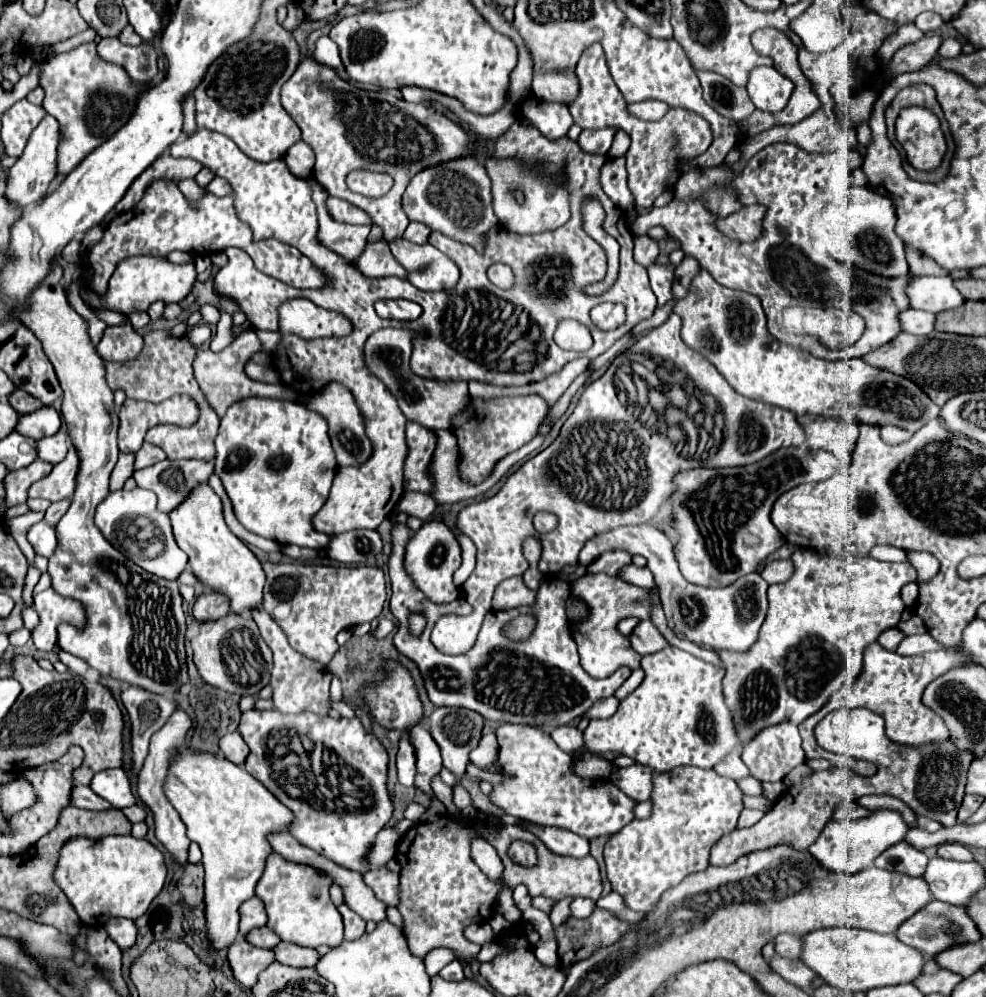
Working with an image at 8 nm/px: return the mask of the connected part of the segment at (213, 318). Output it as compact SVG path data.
M205 304L200 308L202 319L210 324L217 324L220 318L219 311L210 304Z

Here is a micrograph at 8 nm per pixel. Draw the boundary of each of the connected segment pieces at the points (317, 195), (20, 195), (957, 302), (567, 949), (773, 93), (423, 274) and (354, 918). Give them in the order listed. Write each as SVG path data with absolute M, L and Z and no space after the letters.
M316 183L314 185L314 201L318 205L318 215L320 215L320 227L318 227L318 243L340 255L342 259L356 259L364 247L366 247L366 237L368 237L368 227L354 227L346 223L336 223L330 213L324 207L326 201L326 191Z
M46 115L40 125L30 135L30 141L22 153L22 157L16 161L16 165L10 169L10 183L6 187L6 197L18 205L26 207L28 203L38 203L48 193L50 181L56 177L56 147L60 139L58 121L52 115Z
M914 277L908 287L908 295L912 309L930 313L942 313L966 303L966 299L954 287L952 277Z
M595 907L592 915L586 919L570 917L566 923L556 927L558 941L558 957L562 961L562 969L566 971L570 963L578 959L586 959L598 947L616 943L624 931L628 931L630 923L614 919L610 912Z
M758 67L750 73L748 93L758 109L782 111L794 93L794 83L774 67Z
M403 237L389 242L398 263L410 273L408 281L424 291L452 289L458 283L458 267L430 243L414 244Z
M340 905L338 911L340 911L342 919L344 919L344 937L346 937L348 941L362 937L362 935L364 935L366 921L364 921L360 915L356 915L354 911L350 911L350 907L346 907L346 905Z

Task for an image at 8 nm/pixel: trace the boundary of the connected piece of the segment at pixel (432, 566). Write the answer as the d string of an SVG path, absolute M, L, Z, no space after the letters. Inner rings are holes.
M426 521L422 529L412 535L404 563L414 583L418 583L418 587L426 591L426 595L434 599L434 603L448 603L458 597L458 587L454 587L452 575L460 567L460 561L460 543L454 527L448 527L444 521Z

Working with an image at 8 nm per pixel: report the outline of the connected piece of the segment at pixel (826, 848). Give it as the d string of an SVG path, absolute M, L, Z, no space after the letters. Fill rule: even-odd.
M872 811L870 817L860 821L830 821L822 829L816 843L806 851L816 859L826 871L836 871L844 875L856 875L868 867L874 867L874 859L886 851L890 845L904 839L908 827L896 811Z

